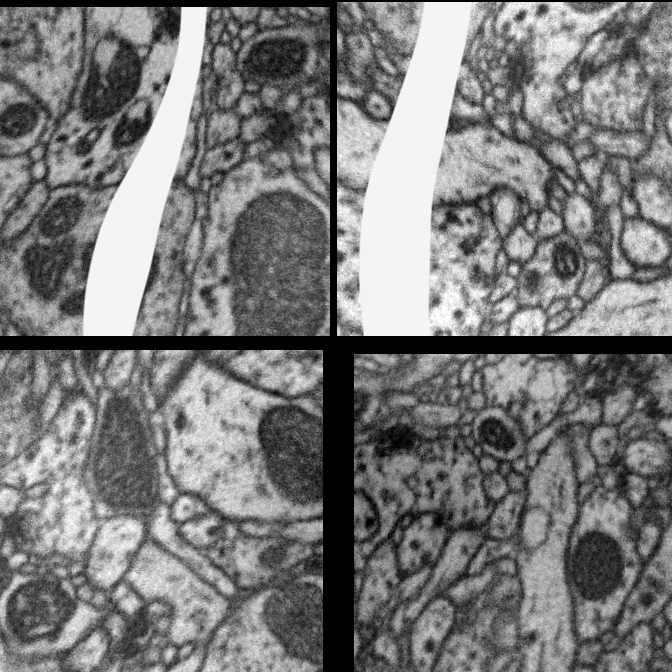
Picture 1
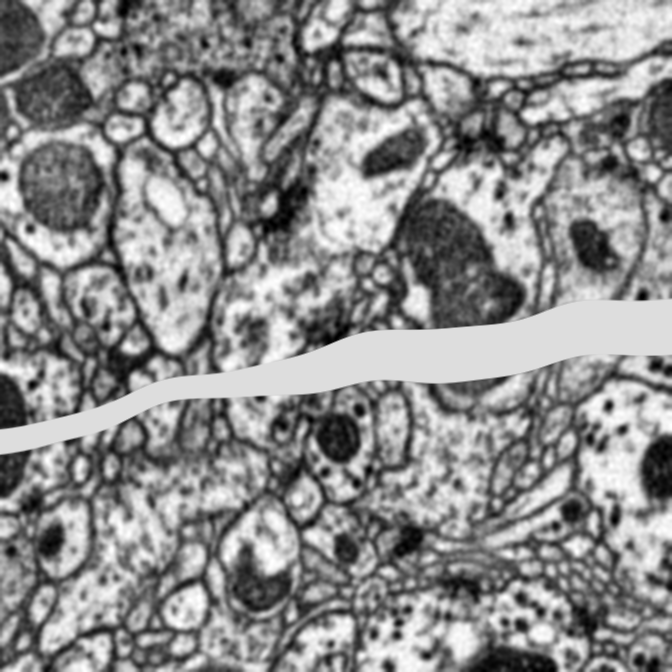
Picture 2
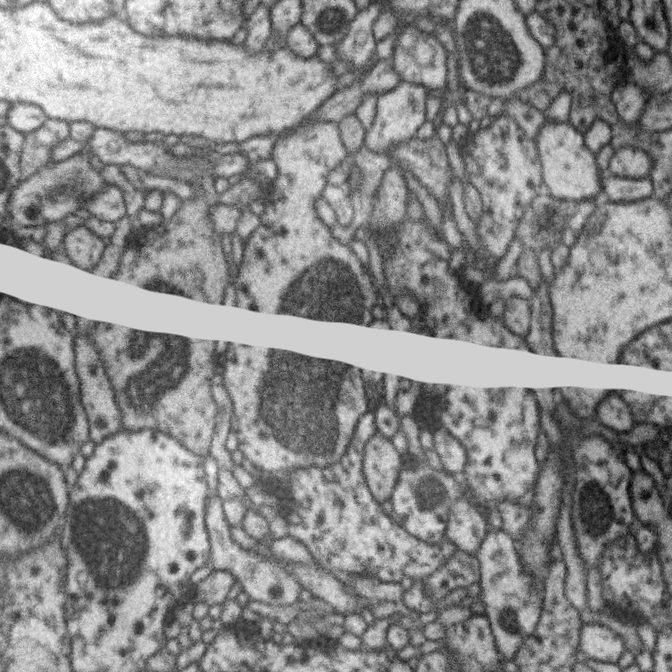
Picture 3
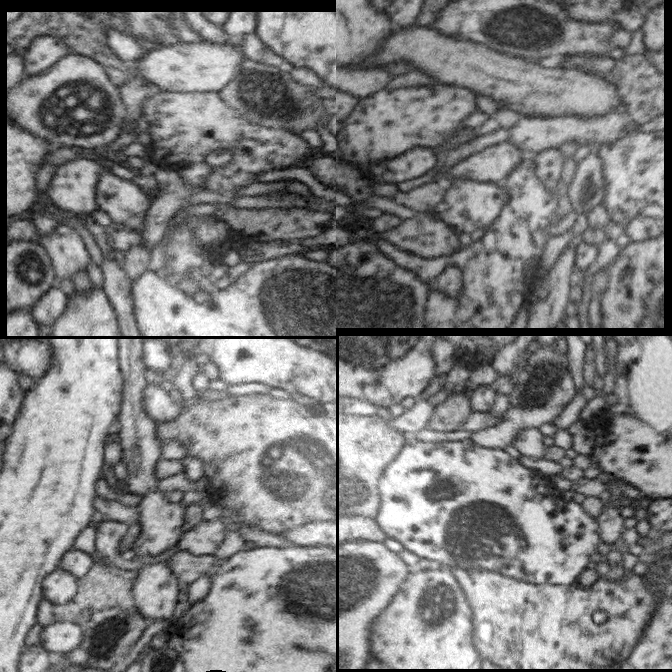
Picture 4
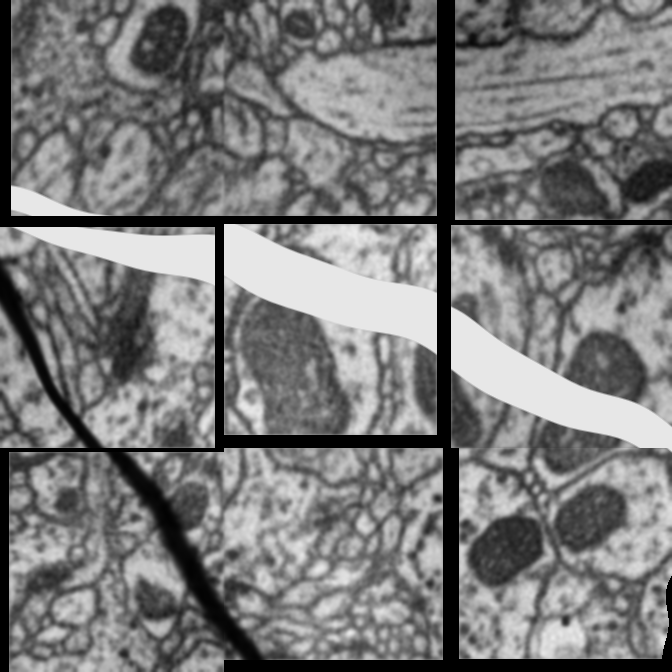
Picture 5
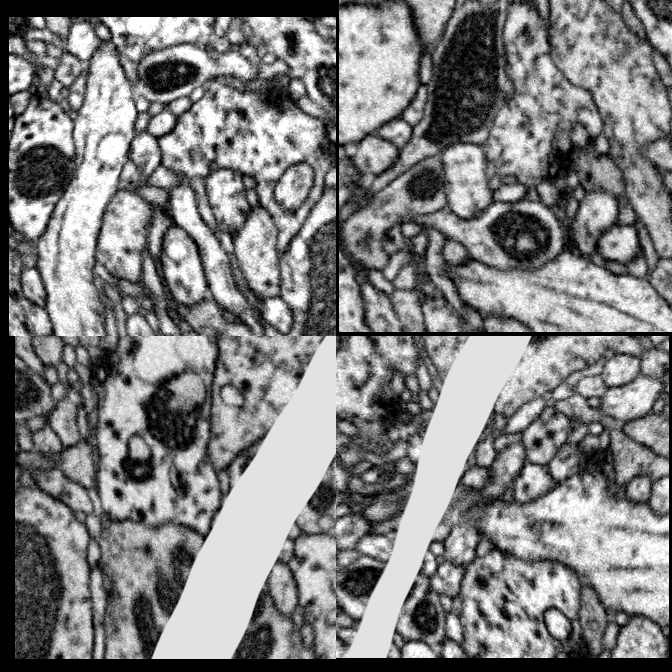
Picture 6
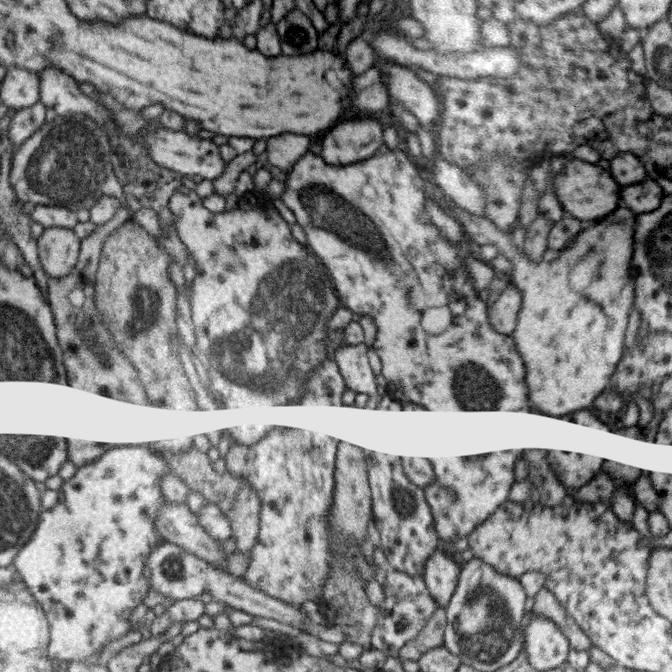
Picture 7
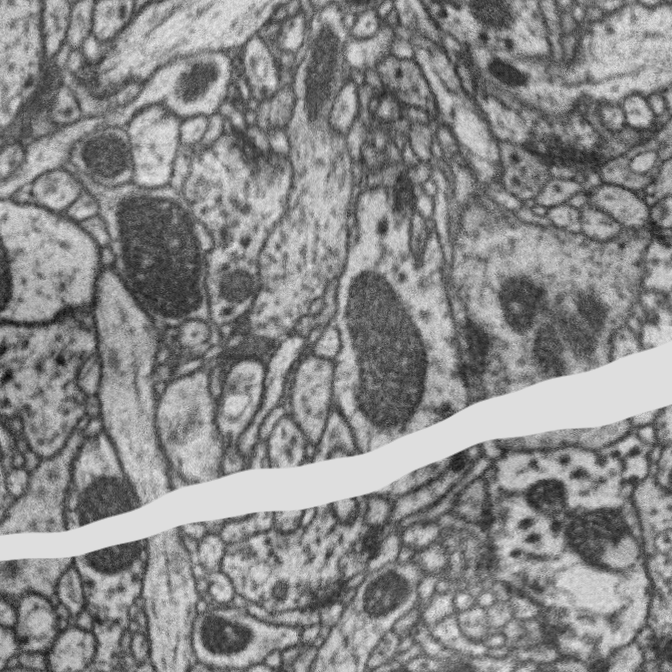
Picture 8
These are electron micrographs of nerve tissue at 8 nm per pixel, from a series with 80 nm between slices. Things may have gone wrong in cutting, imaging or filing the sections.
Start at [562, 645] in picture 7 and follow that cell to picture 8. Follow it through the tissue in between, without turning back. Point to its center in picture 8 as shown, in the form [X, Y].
[73, 648]

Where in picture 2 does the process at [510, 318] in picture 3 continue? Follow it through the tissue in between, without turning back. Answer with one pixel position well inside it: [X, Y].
[240, 243]

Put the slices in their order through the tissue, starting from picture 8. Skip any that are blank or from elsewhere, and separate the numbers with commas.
8, 6, 1, 4, 3, 5, 2, 7

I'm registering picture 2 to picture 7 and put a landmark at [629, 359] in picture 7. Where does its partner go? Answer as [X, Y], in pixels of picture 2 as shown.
[116, 297]

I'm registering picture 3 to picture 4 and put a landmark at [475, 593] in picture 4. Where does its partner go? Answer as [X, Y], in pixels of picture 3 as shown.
[47, 548]

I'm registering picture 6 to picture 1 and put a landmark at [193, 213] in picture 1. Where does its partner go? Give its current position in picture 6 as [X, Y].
[99, 554]

